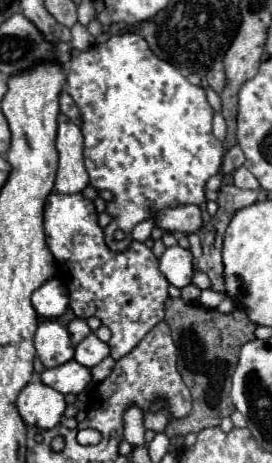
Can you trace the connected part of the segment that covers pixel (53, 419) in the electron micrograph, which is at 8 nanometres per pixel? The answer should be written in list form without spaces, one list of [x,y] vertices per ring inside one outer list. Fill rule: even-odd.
[[[32,381],[20,391],[16,405],[26,425],[52,429],[64,415],[66,399],[60,391],[48,387],[46,383]]]

